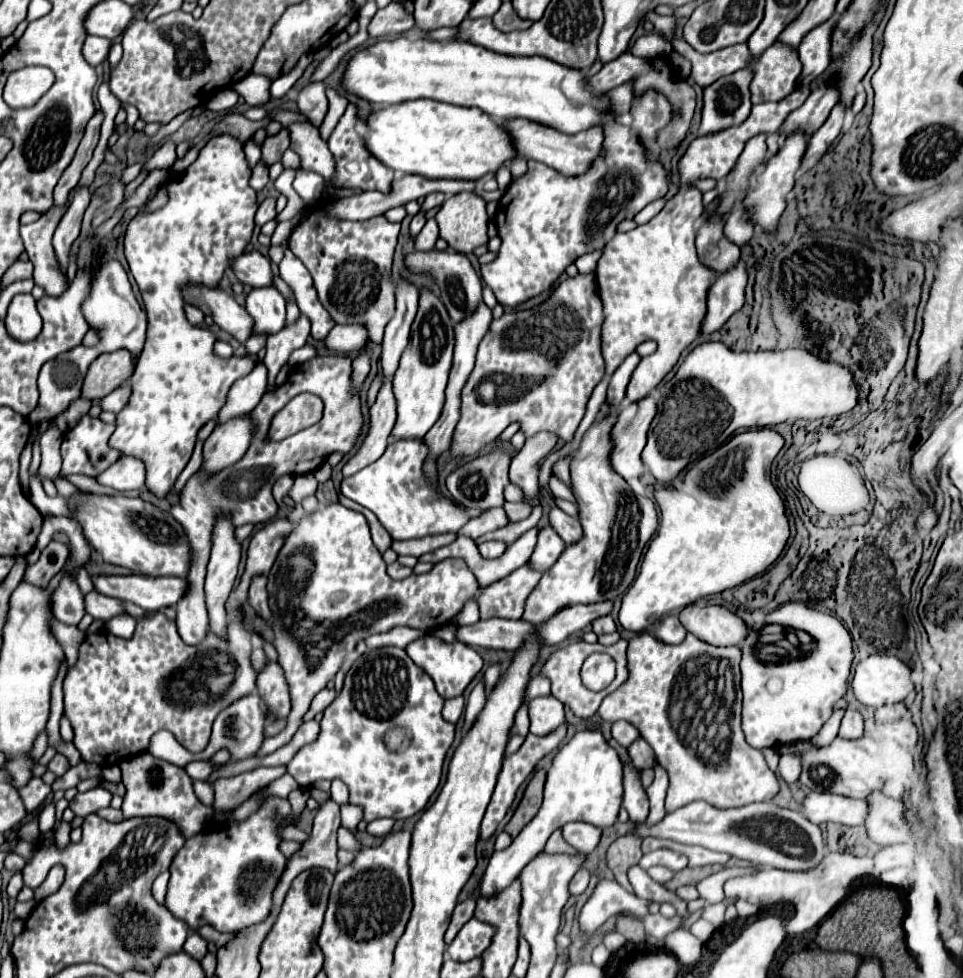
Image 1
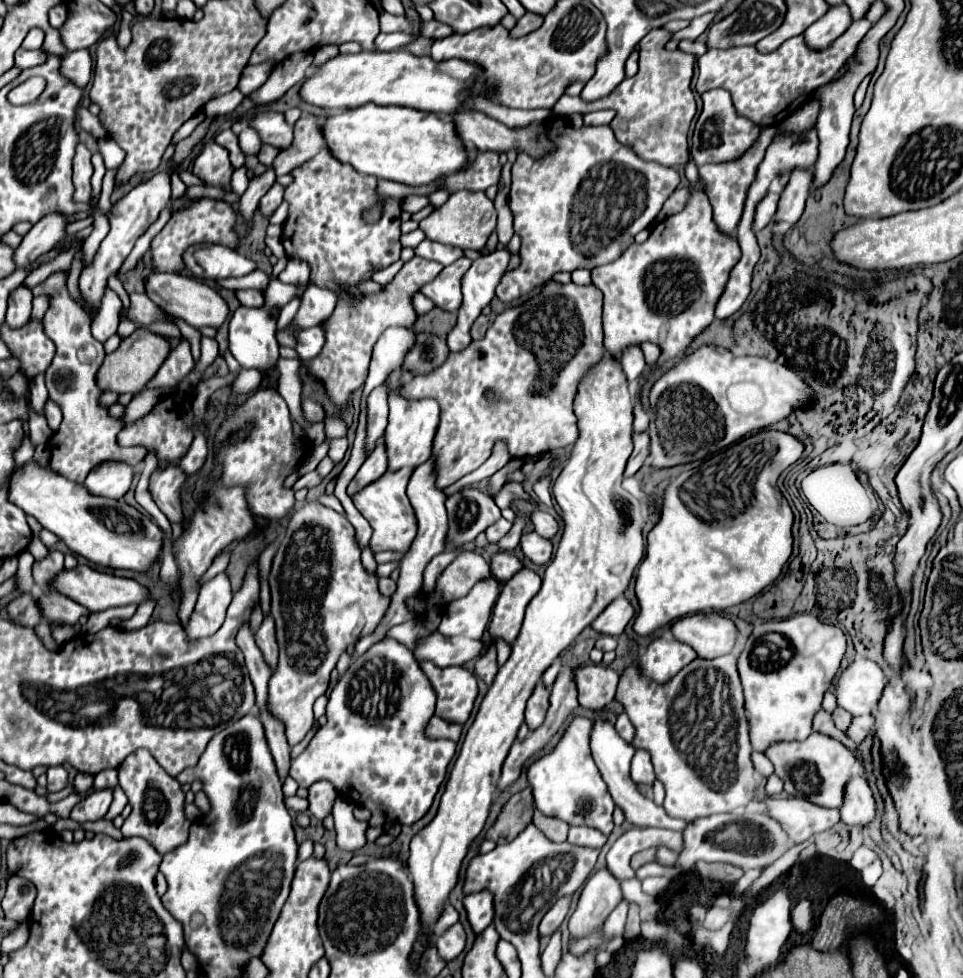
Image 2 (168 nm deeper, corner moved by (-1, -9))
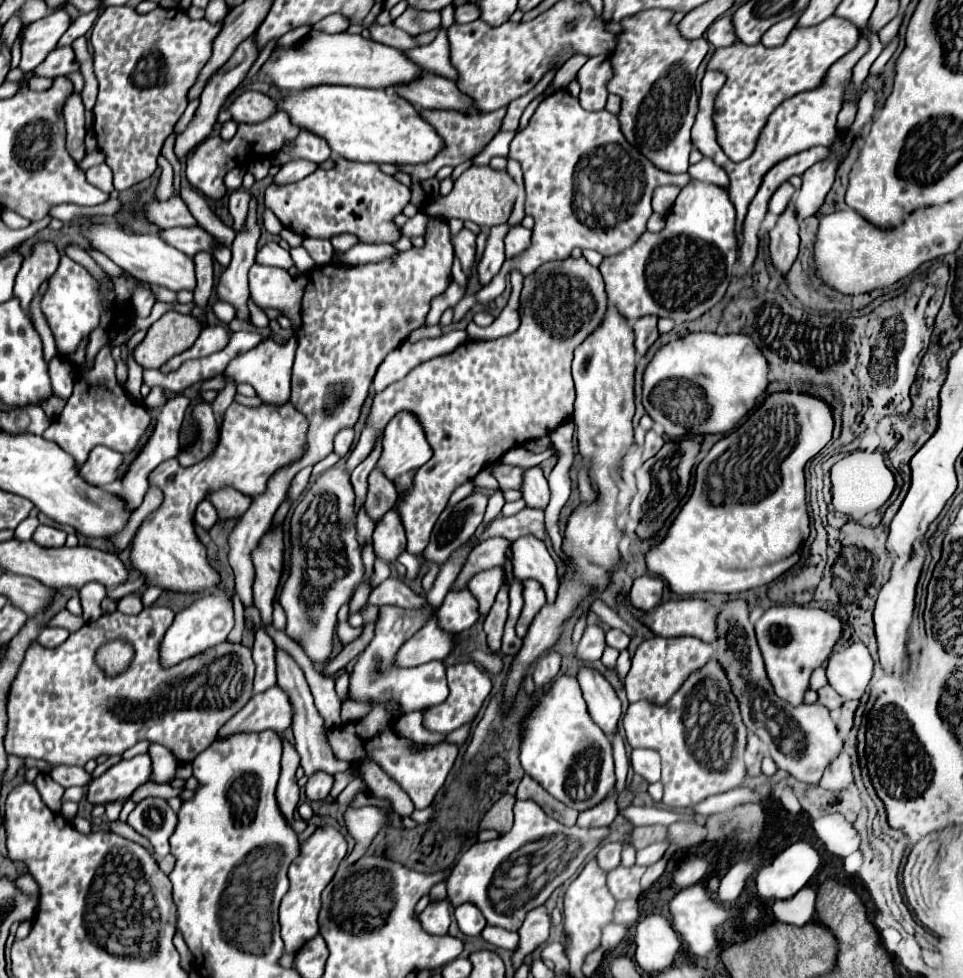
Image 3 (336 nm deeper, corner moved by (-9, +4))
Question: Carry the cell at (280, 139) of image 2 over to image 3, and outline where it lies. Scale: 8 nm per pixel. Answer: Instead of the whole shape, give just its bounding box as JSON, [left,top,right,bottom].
[227,90,275,122]

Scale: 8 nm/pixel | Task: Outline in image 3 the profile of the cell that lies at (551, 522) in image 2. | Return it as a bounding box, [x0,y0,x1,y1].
[519,466,549,510]

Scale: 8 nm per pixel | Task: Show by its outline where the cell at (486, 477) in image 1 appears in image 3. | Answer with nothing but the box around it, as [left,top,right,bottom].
[423,492,487,564]

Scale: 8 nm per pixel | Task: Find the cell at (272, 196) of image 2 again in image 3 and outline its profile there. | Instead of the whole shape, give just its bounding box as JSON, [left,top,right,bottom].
[275,160,317,184]

